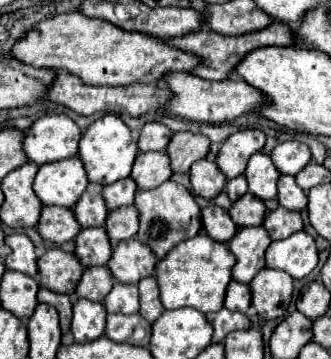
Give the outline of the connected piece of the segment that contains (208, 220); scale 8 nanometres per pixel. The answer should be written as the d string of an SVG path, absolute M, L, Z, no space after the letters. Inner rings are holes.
M211 204L203 208L201 214L203 214L203 228L215 242L227 242L237 232L237 226L229 218L227 210Z

